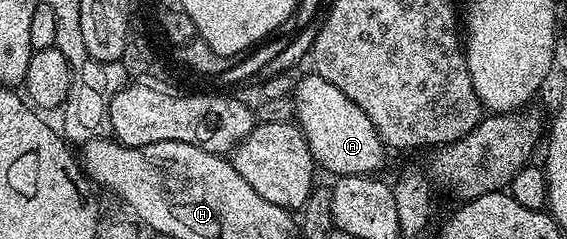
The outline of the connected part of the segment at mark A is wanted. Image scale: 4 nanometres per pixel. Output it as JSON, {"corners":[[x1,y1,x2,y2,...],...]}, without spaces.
{"corners":[[316,71,310,72,310,77,296,82,292,99,296,124,301,126,301,134,307,139,307,147,320,168,322,165,327,172,333,173,334,178,373,175,378,172,376,169,385,161,387,146,375,131,371,119,367,119,367,111,351,103,351,99,347,99,347,95,343,95,343,91,335,87,335,83,327,83,327,79,320,77]]}

